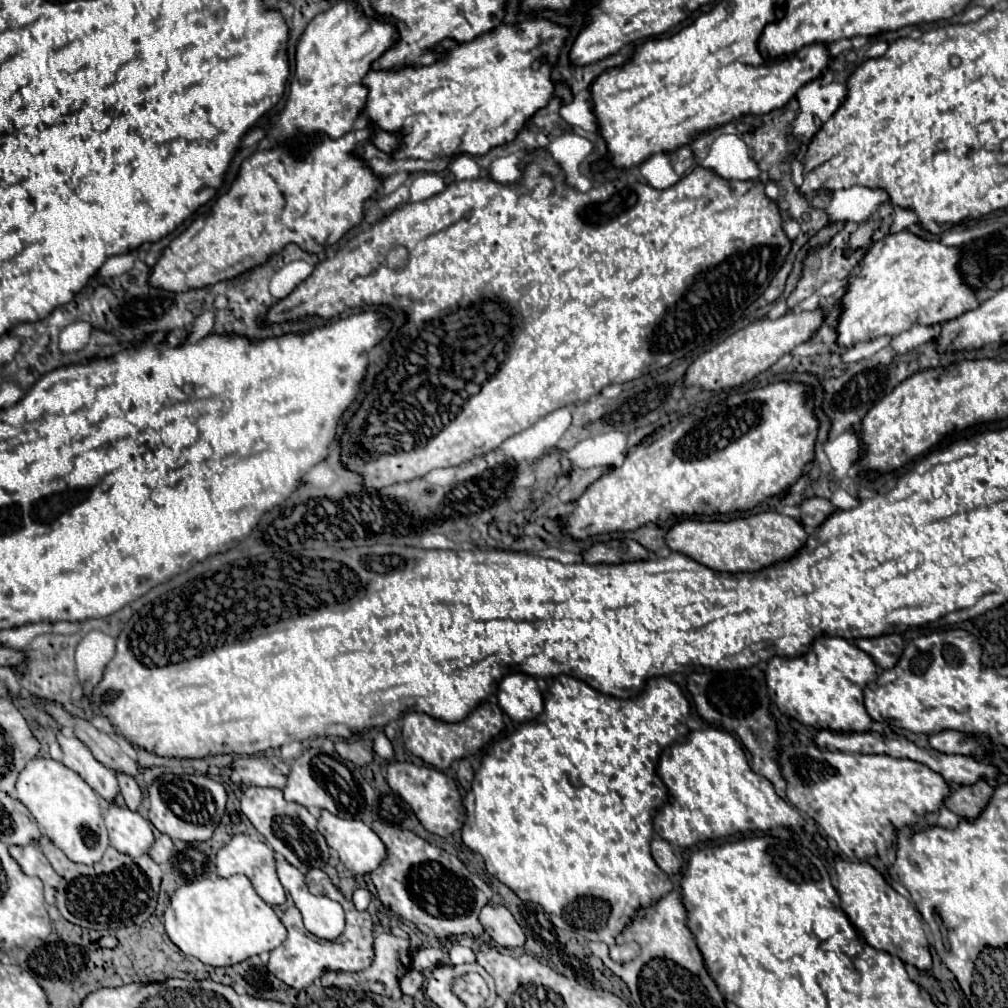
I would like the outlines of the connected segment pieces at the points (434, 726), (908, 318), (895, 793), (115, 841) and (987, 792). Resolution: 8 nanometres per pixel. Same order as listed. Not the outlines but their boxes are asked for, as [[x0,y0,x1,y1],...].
[[401,702,505,772],[835,232,977,348],[779,746,951,860],[105,804,153,856],[945,780,993,822]]

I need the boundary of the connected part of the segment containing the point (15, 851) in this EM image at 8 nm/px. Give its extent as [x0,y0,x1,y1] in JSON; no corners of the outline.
[9,844,57,904]

